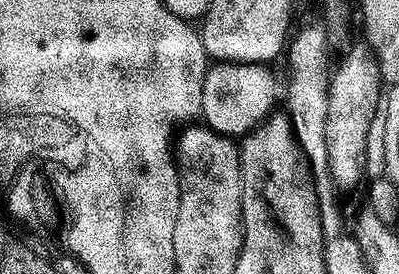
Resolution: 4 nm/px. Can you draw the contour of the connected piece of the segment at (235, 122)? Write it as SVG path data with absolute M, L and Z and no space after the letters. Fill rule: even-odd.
M216 62L206 71L202 89L202 118L207 126L226 137L240 138L269 117L278 96L278 82L271 67L255 62Z

